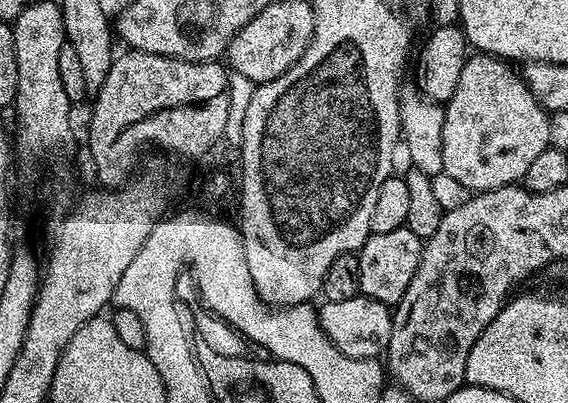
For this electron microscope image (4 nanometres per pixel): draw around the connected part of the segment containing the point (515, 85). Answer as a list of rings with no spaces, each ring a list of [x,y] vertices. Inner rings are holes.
[[[487,54],[469,55],[466,66],[462,66],[462,74],[458,77],[458,90],[454,90],[454,94],[448,99],[444,108],[444,125],[442,126],[442,166],[443,172],[450,174],[450,178],[455,178],[457,182],[462,182],[462,186],[468,188],[469,193],[489,192],[495,188],[501,188],[507,184],[520,184],[524,179],[526,170],[530,170],[530,166],[534,162],[534,158],[538,158],[538,154],[542,154],[542,150],[546,150],[550,146],[550,122],[548,121],[549,113],[545,112],[543,106],[534,98],[534,94],[530,94],[527,82],[524,81],[523,75],[519,71],[516,72],[511,63],[507,60],[501,60],[498,56],[490,56]]]

